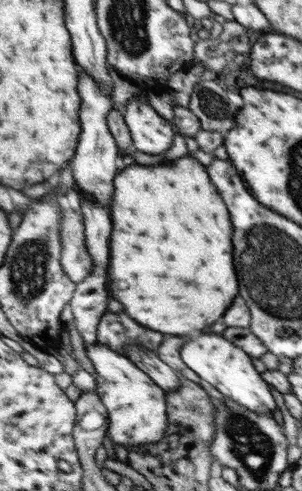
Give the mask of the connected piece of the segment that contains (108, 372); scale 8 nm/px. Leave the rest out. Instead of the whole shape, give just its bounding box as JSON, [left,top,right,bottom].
[84,344,168,450]

